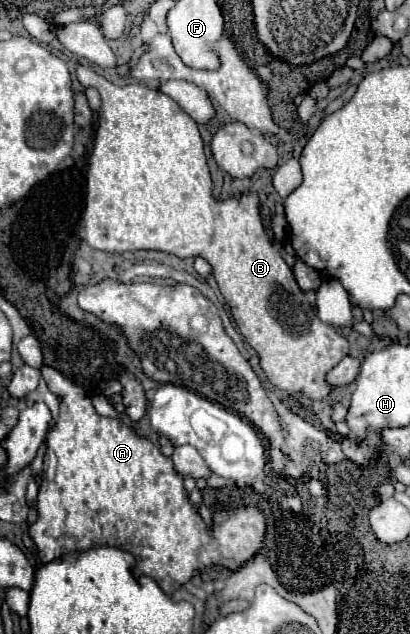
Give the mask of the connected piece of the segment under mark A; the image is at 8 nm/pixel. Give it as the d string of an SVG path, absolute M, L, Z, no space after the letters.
M42 366L40 368L42 376L46 378L48 382L48 388L54 392L54 394L60 394L62 400L60 400L60 416L56 420L56 426L50 430L48 434L48 450L46 458L44 458L43 479L40 482L40 492L38 492L38 520L30 526L30 536L32 540L36 542L38 546L38 556L40 556L40 562L42 564L48 564L52 560L58 560L60 556L68 554L68 552L84 552L84 550L90 550L90 548L98 548L98 546L112 546L112 548L120 548L120 550L126 550L130 552L134 558L136 558L136 574L138 576L150 576L152 580L156 580L156 584L166 592L166 594L172 594L176 592L182 584L190 582L192 576L206 568L206 566L212 566L212 564L218 564L218 566L224 566L224 568L230 568L230 570L238 570L246 560L250 560L260 548L262 548L262 542L264 542L264 534L266 534L266 518L262 514L262 510L258 506L240 506L240 508L232 508L232 510L224 510L224 508L214 508L212 512L212 524L206 524L200 516L198 516L198 510L194 508L194 504L190 502L186 490L184 490L184 478L182 476L176 476L176 470L172 468L172 460L168 456L164 456L160 452L160 448L146 436L140 436L134 428L126 426L122 420L116 420L116 418L108 418L108 416L100 416L96 412L96 408L92 406L92 398L86 394L86 390L82 386L76 386L72 384L70 380L66 380L58 370L54 368L48 368L48 366Z

